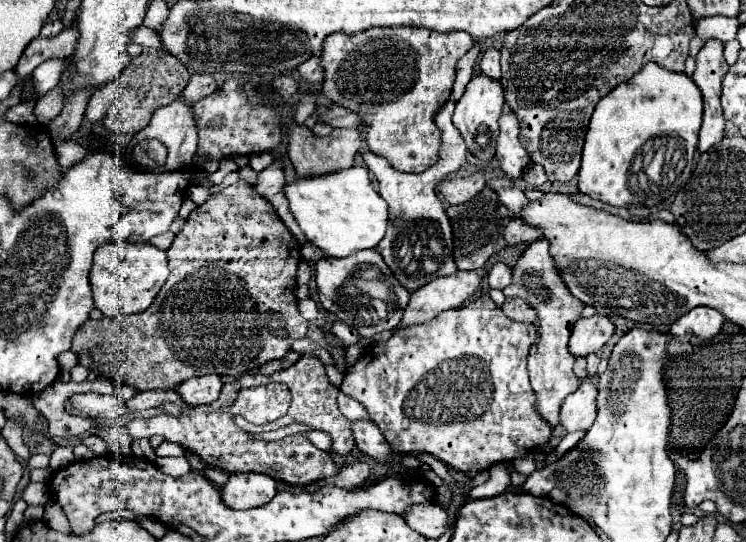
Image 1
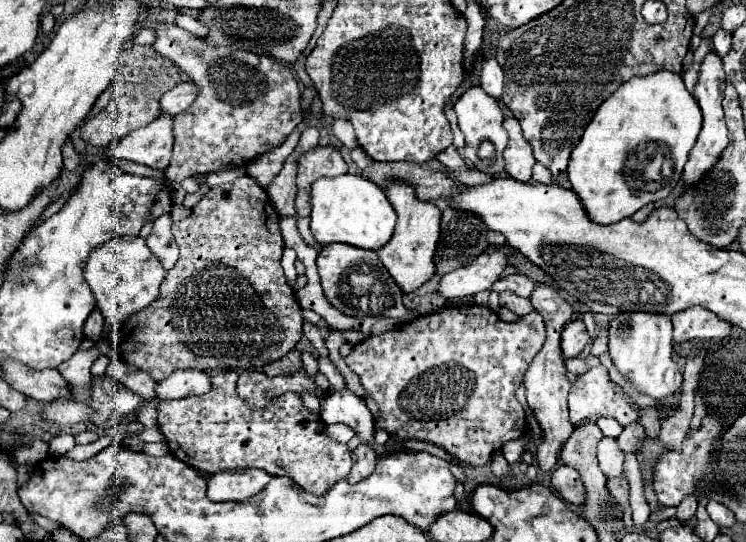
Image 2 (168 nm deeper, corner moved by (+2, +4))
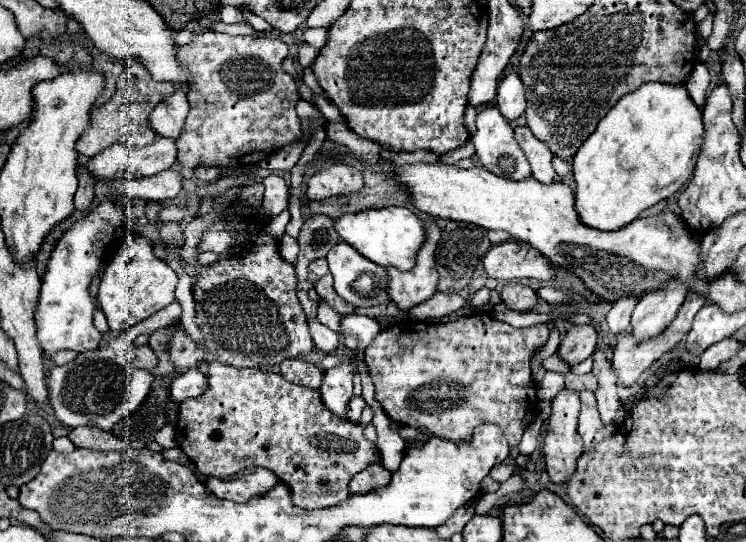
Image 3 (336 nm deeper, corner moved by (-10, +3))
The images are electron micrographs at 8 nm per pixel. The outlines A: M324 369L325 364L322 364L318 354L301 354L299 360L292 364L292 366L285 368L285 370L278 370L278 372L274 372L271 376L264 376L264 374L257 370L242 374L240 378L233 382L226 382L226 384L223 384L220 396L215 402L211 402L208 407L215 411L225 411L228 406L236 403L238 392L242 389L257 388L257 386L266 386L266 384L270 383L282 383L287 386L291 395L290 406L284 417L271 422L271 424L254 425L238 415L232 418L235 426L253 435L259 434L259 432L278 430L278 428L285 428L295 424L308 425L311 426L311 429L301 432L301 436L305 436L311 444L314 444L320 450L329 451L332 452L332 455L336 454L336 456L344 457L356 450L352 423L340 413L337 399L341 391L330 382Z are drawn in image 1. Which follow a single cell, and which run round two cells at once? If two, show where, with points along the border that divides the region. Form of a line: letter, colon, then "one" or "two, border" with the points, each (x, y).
A: two, border (311, 429), (320, 429), (330, 438), (330, 450)

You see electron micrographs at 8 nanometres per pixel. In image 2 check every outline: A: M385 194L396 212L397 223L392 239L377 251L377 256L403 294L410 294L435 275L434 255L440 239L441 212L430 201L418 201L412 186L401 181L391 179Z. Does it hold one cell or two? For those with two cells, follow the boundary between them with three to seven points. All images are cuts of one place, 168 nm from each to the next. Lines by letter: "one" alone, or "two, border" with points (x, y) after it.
A: one

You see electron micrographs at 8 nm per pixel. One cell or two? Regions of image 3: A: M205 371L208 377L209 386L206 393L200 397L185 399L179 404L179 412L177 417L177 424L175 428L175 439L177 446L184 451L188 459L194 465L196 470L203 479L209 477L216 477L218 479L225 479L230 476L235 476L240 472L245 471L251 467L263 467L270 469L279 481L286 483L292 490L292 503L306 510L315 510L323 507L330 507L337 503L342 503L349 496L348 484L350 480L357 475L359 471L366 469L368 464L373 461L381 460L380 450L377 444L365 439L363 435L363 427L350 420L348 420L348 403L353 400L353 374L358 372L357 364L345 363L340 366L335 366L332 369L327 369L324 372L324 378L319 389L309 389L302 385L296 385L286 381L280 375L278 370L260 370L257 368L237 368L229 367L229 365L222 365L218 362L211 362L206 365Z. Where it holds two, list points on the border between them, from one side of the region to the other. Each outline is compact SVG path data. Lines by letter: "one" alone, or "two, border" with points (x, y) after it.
A: two, border (319, 389), (321, 402), (334, 415), (347, 420)

